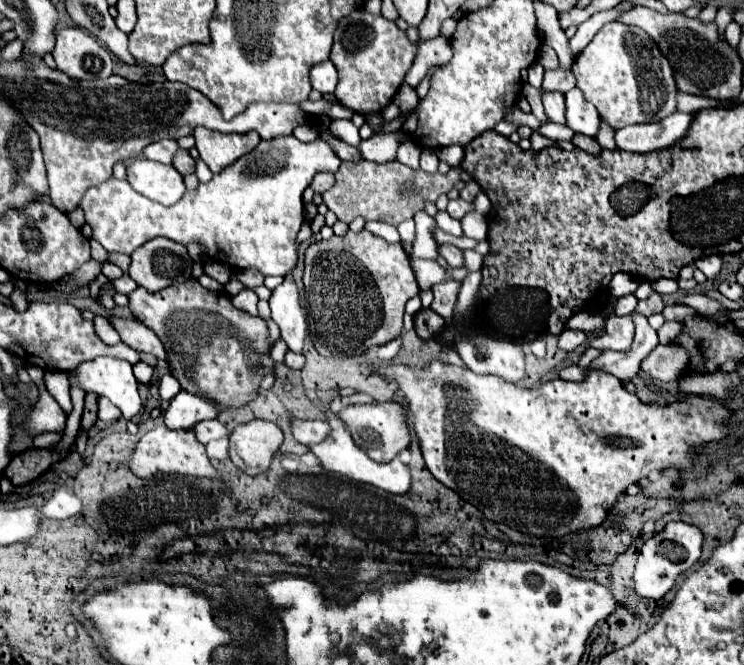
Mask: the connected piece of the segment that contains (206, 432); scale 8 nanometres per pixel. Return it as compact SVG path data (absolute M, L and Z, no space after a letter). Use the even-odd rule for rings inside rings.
M217 419L197 423L193 431L195 431L197 439L199 439L203 445L207 445L207 443L209 443L209 441L213 441L213 439L227 437L227 429L225 429L225 425L223 425L223 423L219 423Z

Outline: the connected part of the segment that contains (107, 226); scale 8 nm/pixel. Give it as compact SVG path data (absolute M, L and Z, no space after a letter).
M293 135L277 137L271 141L261 141L253 151L239 157L235 163L225 167L221 173L215 173L211 181L199 183L195 191L187 191L175 205L165 207L159 205L141 193L137 193L127 179L119 181L115 177L107 179L105 183L89 188L81 199L79 207L85 211L85 222L91 225L92 239L99 241L107 251L127 253L131 255L137 247L147 243L153 237L167 237L171 241L183 243L185 247L189 243L197 243L207 249L207 255L211 259L221 259L223 263L231 265L233 269L259 269L265 277L267 275L289 275L297 265L297 233L301 229L301 221L305 219L301 215L301 195L305 187L311 183L313 175L319 173L319 169L337 169L339 157L333 153L333 149L321 141L315 139L311 143L301 143Z

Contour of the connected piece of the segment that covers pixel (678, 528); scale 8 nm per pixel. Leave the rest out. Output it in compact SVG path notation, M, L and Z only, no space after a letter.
M683 521L667 523L663 531L647 539L645 545L641 547L641 553L637 557L637 565L633 571L633 585L629 589L645 599L653 599L653 601L663 599L663 595L675 585L677 575L685 573L701 557L701 541L703 541L703 535L695 525L683 523Z

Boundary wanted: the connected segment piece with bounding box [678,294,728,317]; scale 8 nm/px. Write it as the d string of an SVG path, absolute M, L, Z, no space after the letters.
M701 294L686 295L678 302L678 304L691 306L697 309L701 315L706 317L714 315L720 311L728 310L728 308L720 302L709 299Z

